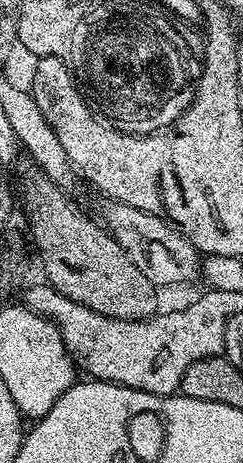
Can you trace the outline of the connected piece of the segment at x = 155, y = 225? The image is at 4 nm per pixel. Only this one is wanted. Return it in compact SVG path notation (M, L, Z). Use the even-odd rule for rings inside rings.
M111 200L106 205L103 224L134 261L134 265L145 274L147 280L157 287L163 287L163 285L186 283L199 278L202 267L199 251L163 216L155 212L135 209L116 200Z

